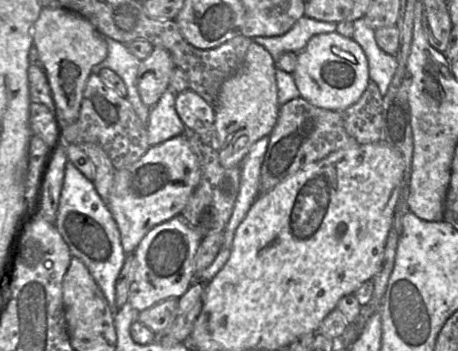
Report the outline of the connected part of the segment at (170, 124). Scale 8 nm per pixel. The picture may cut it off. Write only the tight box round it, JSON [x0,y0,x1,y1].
[147,90,187,146]

